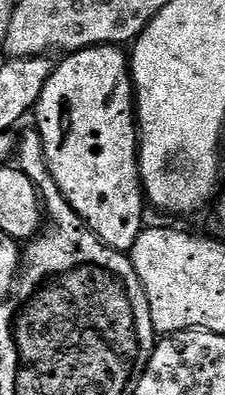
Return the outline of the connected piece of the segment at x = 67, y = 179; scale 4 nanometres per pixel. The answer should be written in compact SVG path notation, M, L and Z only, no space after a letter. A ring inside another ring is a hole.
M99 44L93 48L83 48L77 52L69 52L63 57L61 64L57 63L53 67L50 78L46 82L46 86L42 86L42 94L38 98L34 109L34 117L36 116L35 131L40 133L42 138L42 146L46 150L46 160L48 169L54 178L54 182L58 186L61 196L66 198L66 202L73 210L80 215L87 228L100 239L106 246L110 246L114 250L128 254L131 253L134 242L138 242L140 233L146 227L144 221L144 208L146 209L146 198L142 193L142 185L140 183L140 166L138 163L138 129L136 126L136 118L134 112L134 93L132 91L132 74L130 71L130 56L123 47L115 44Z

